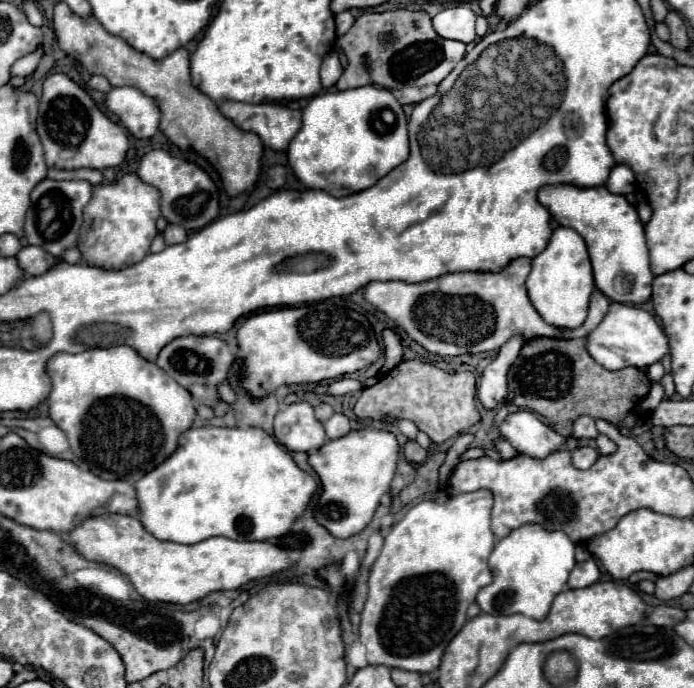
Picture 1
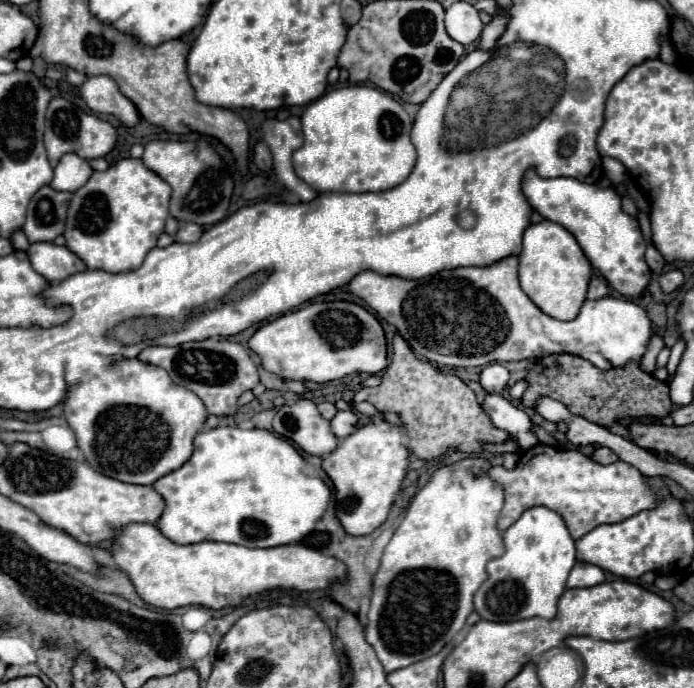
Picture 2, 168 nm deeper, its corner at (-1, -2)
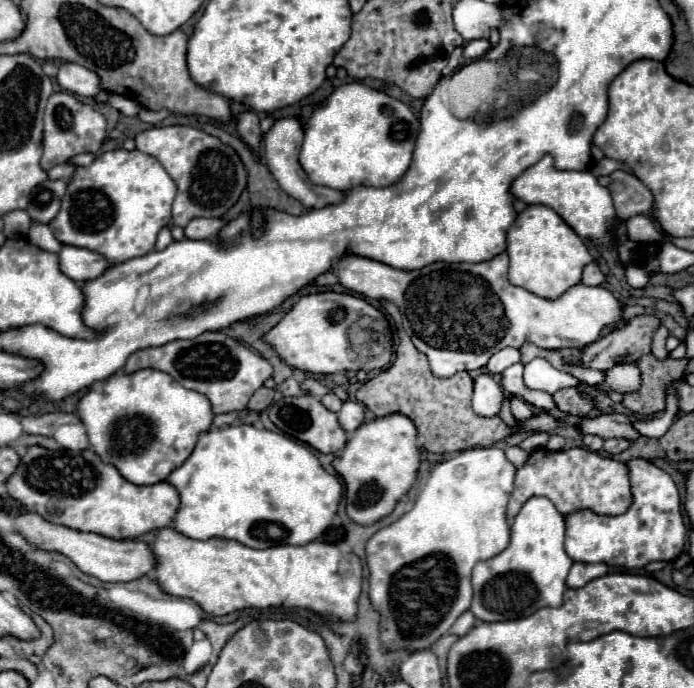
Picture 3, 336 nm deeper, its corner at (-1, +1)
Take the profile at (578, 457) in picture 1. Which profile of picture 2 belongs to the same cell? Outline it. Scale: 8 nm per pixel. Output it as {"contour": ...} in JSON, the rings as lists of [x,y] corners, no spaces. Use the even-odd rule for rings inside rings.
{"contour":[[[598,447],[594,451],[592,459],[598,463],[614,463],[614,461],[618,461],[618,455],[614,455],[614,451],[610,451],[608,447]]]}

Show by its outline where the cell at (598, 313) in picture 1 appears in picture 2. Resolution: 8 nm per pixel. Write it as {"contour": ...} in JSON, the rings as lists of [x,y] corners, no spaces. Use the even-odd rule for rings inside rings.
{"contour":[[[594,275],[590,279],[590,285],[588,285],[588,299],[600,299],[600,297],[606,297],[608,293],[610,293],[608,283],[602,277]]]}

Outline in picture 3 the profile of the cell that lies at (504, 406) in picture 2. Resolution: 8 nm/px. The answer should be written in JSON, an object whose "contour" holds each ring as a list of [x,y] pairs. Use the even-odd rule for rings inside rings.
{"contour":[[[478,376],[474,380],[474,398],[472,398],[472,408],[476,414],[486,416],[486,418],[494,418],[500,414],[502,410],[502,402],[504,402],[504,390],[502,386],[490,376]]]}

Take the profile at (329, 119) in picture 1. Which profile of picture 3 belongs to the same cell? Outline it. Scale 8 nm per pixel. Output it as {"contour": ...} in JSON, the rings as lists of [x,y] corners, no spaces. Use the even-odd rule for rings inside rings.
{"contour":[[[350,82],[336,88],[310,114],[300,164],[310,182],[318,186],[340,192],[356,186],[384,188],[398,182],[408,170],[418,130],[420,122],[404,102],[366,84]]]}

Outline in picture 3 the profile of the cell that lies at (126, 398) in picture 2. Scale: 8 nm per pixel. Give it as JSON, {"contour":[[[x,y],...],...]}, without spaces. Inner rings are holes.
{"contour":[[[160,370],[112,374],[102,388],[90,388],[78,402],[76,414],[86,426],[92,450],[112,464],[132,484],[158,484],[192,454],[198,434],[212,424],[210,400],[200,392],[182,388]]]}

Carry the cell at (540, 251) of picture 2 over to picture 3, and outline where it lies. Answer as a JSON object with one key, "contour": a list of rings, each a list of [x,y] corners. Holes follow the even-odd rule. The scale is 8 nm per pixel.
{"contour":[[[540,204],[528,206],[518,214],[516,222],[508,230],[506,252],[510,256],[510,282],[548,300],[556,300],[566,290],[580,284],[584,266],[592,262],[592,256],[582,238],[552,208]]]}

